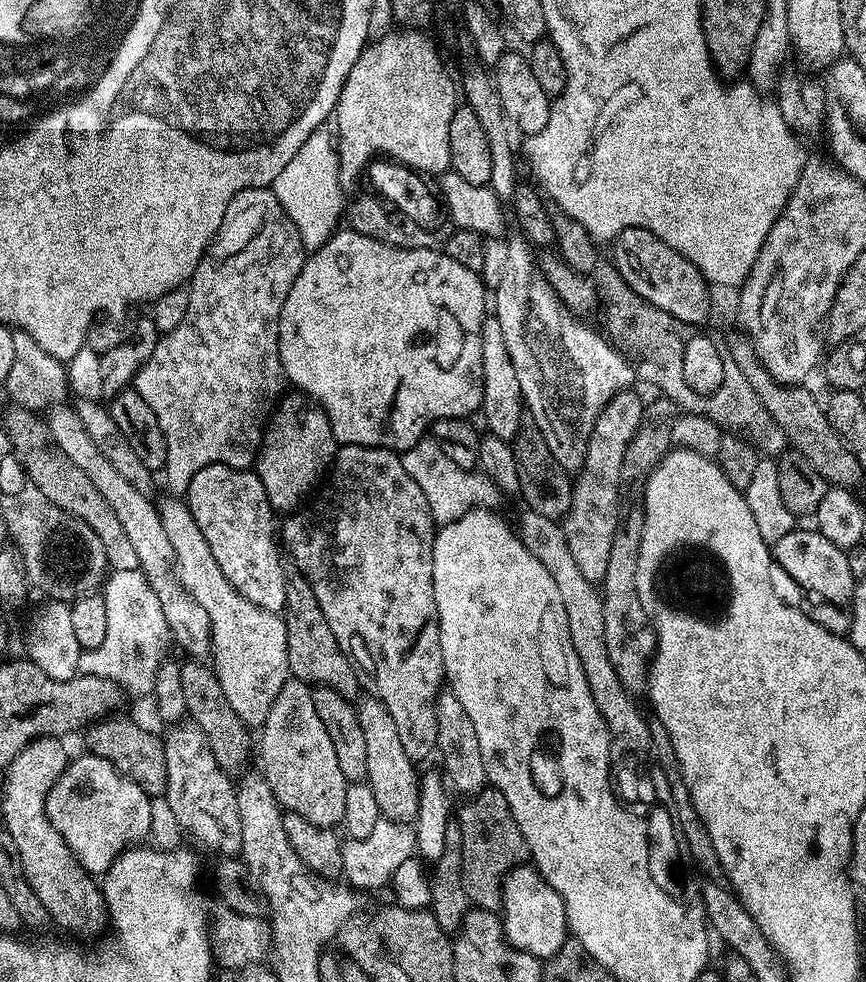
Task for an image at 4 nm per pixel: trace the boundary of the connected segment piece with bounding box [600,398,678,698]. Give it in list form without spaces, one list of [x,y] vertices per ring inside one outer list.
[[[667,398],[648,400],[644,405],[642,422],[626,446],[626,458],[622,458],[620,486],[625,503],[620,513],[620,529],[614,534],[614,543],[610,546],[610,562],[606,565],[606,574],[602,581],[602,626],[606,629],[606,654],[610,654],[610,666],[618,674],[618,682],[634,698],[640,698],[648,690],[648,674],[652,667],[652,658],[656,654],[656,629],[652,618],[642,610],[638,598],[638,552],[642,546],[642,526],[644,509],[640,503],[644,499],[644,482],[649,472],[657,468],[661,460],[673,447],[672,435],[674,422],[678,415],[676,404]]]

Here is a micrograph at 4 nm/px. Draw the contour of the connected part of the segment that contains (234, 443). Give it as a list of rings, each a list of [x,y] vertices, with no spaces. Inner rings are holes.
[[[271,187],[247,188],[238,194],[226,206],[226,218],[222,218],[222,226],[218,226],[216,236],[212,239],[204,256],[198,262],[190,281],[190,306],[186,306],[186,314],[174,330],[163,333],[160,341],[154,346],[154,354],[142,366],[142,370],[136,372],[134,387],[138,394],[142,394],[143,400],[149,404],[150,410],[158,417],[158,426],[162,426],[162,434],[166,434],[166,462],[162,469],[164,480],[168,483],[167,491],[171,495],[180,498],[187,493],[190,482],[198,470],[202,470],[211,464],[225,464],[231,468],[251,469],[256,462],[256,456],[260,453],[260,443],[264,441],[264,430],[268,421],[286,388],[286,377],[282,358],[278,350],[278,322],[282,314],[282,302],[286,302],[286,294],[290,294],[290,286],[294,286],[294,278],[302,270],[306,259],[306,249],[294,222],[282,210],[282,202],[272,193]]]

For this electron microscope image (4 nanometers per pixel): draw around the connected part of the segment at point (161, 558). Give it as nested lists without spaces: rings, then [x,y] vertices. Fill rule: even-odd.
[[[53,407],[47,413],[46,423],[48,434],[58,451],[70,462],[74,462],[74,466],[78,466],[78,470],[82,470],[82,474],[86,474],[90,482],[94,482],[94,490],[98,490],[98,494],[102,494],[102,498],[110,502],[110,510],[118,514],[118,522],[122,522],[122,530],[126,530],[126,538],[130,538],[130,543],[138,553],[139,569],[148,579],[149,586],[162,605],[162,614],[166,614],[171,639],[175,643],[177,640],[188,651],[189,657],[207,657],[212,651],[212,627],[206,618],[206,610],[202,610],[202,606],[198,606],[198,602],[194,602],[192,595],[180,585],[180,578],[176,574],[174,546],[170,546],[170,538],[166,538],[166,530],[162,530],[157,505],[151,504],[145,493],[139,492],[130,482],[126,482],[117,470],[114,470],[113,464],[86,434],[86,428],[82,426],[75,407]]]

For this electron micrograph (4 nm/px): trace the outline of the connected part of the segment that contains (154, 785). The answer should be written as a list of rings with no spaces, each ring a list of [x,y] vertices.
[[[121,714],[105,716],[96,721],[95,724],[88,725],[83,733],[84,744],[89,753],[94,756],[101,756],[111,764],[116,765],[118,771],[130,777],[150,798],[163,797],[168,785],[168,775],[166,774],[166,750],[164,741],[158,735],[155,736],[148,728],[143,728],[140,724],[135,724],[132,720],[127,720]]]

